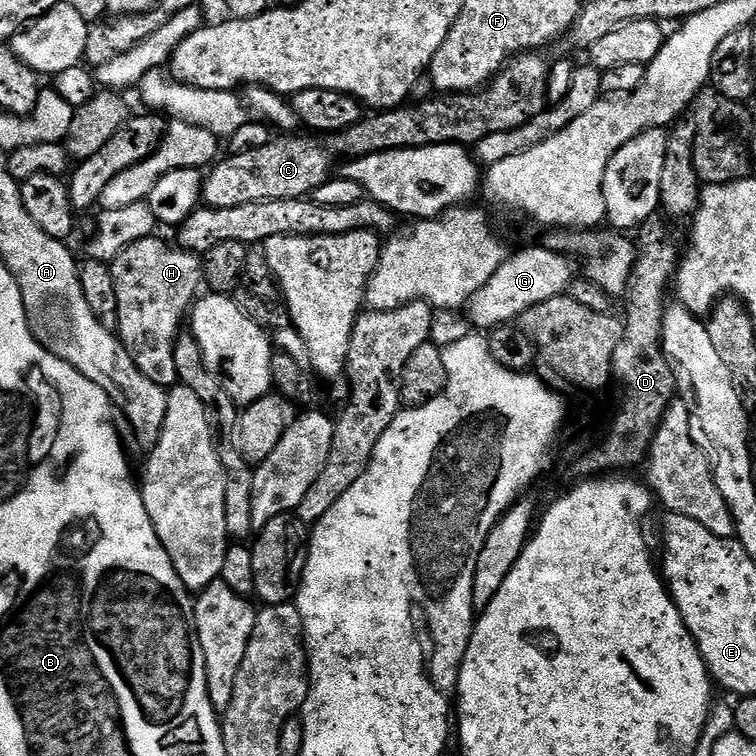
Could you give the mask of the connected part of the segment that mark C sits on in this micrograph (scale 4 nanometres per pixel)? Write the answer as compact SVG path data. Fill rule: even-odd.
M284 134L281 140L276 140L276 138L269 139L268 144L266 146L258 146L258 150L246 150L245 152L238 152L235 154L228 154L228 157L225 158L224 161L221 159L219 162L213 163L211 165L210 171L212 173L205 175L202 180L202 200L207 207L210 208L224 208L224 207L234 207L234 206L242 206L243 203L262 203L268 200L278 200L278 199L300 199L303 200L305 198L311 197L313 193L315 193L317 188L321 188L325 182L330 179L333 175L332 172L332 156L327 152L326 149L323 148L322 145L319 144L319 139L309 138L307 135L304 136L288 136L292 134Z

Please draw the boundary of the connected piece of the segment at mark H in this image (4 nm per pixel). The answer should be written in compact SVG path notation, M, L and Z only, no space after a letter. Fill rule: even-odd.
M149 238L139 240L126 246L118 254L118 258L111 261L110 267L114 274L114 294L118 294L118 322L115 331L124 344L124 349L134 358L134 366L150 378L150 382L159 388L168 390L177 383L176 367L174 366L174 346L176 340L182 335L186 317L197 299L204 279L204 266L199 255L188 252L179 246L171 246L164 240Z

